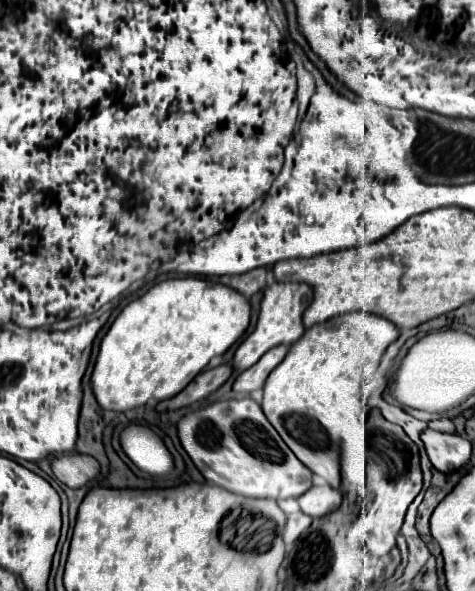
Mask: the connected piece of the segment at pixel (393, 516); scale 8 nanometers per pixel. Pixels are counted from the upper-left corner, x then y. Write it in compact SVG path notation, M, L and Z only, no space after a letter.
M368 410L368 418L366 418L366 456L368 462L372 466L378 468L378 474L368 474L368 498L366 498L366 512L360 514L358 518L358 534L360 540L366 544L366 548L370 550L372 556L386 556L394 546L396 546L396 536L400 534L402 522L404 522L404 514L410 506L410 502L416 498L416 494L422 488L422 472L420 472L420 458L418 458L418 448L416 444L404 434L404 430L392 422L388 422L380 410Z

